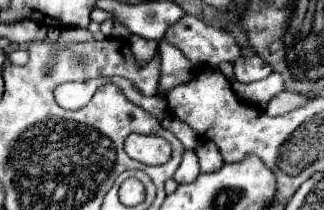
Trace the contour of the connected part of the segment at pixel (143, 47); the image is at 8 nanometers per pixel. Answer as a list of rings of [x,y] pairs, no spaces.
[[[131,35],[129,39],[129,45],[131,45],[131,51],[137,59],[137,63],[145,63],[149,61],[149,57],[153,57],[157,53],[157,41],[147,41],[147,39],[141,39],[137,35]]]

